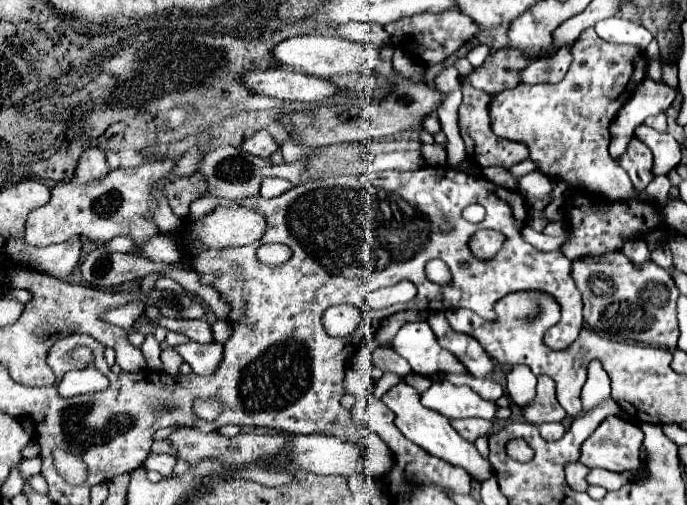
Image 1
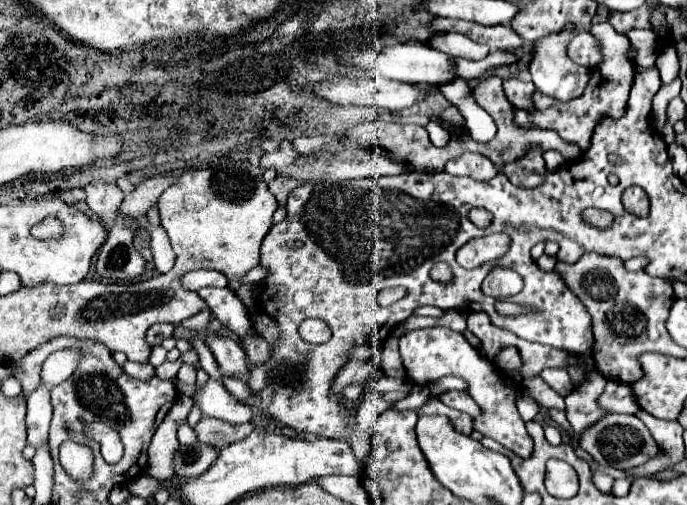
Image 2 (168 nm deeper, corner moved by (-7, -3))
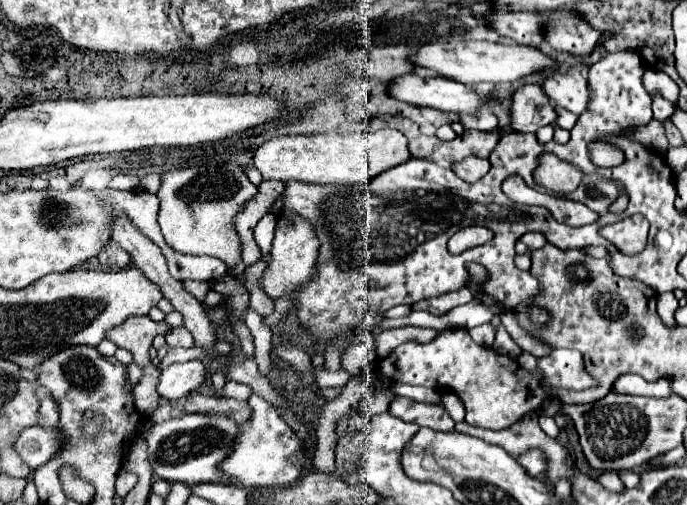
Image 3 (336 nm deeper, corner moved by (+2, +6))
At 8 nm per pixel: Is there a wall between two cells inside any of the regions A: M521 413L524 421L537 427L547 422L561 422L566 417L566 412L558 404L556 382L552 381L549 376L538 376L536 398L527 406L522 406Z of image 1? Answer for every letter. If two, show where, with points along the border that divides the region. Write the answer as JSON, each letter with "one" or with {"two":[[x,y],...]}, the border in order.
{"A":"one"}

